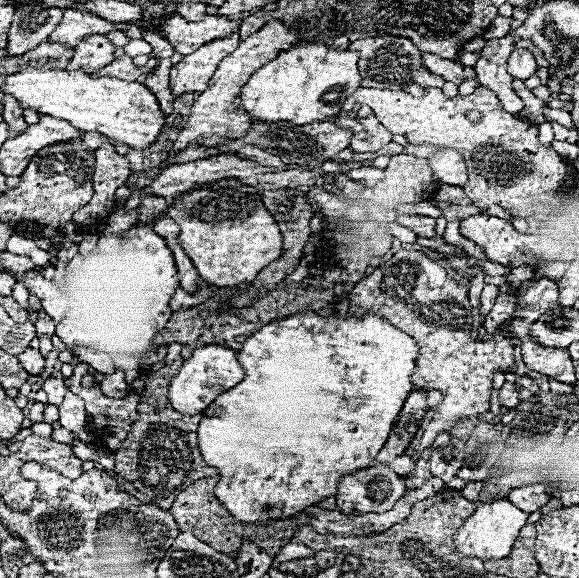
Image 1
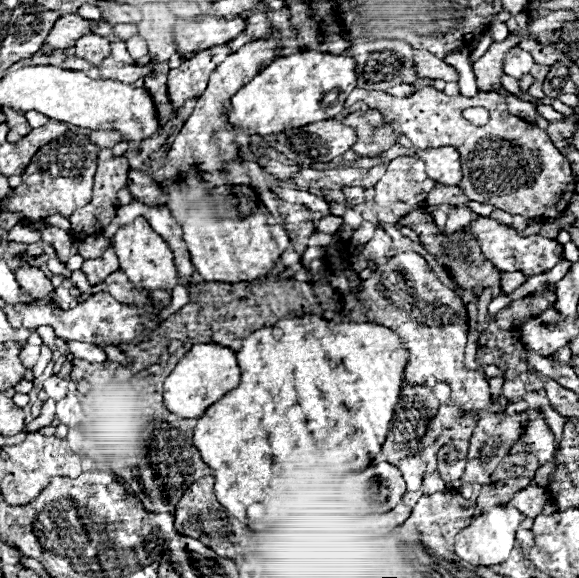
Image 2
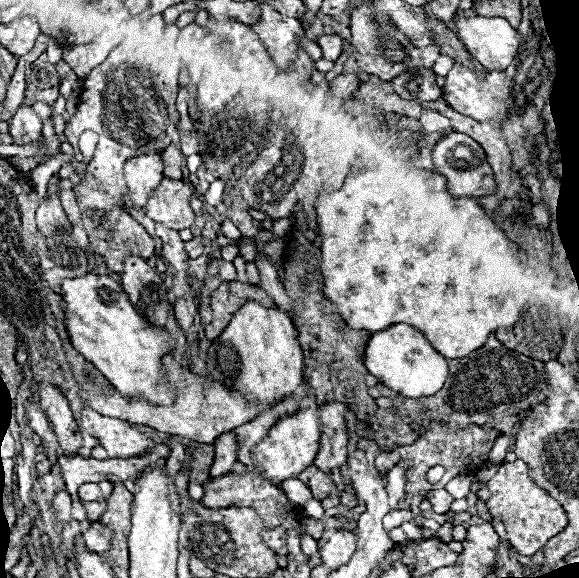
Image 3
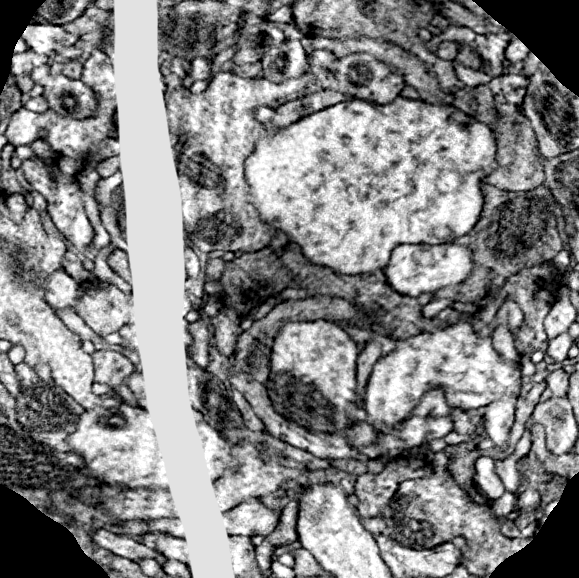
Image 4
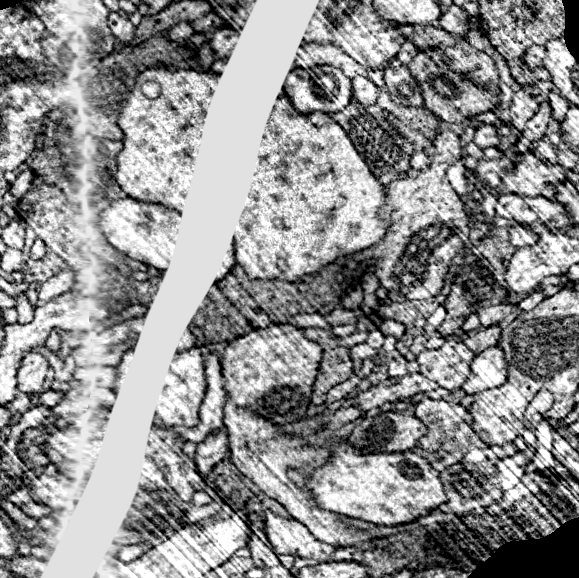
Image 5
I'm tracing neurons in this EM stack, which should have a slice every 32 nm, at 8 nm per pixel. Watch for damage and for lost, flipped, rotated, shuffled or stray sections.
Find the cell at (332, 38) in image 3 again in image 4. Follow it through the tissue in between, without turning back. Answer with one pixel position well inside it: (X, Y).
(201, 69)

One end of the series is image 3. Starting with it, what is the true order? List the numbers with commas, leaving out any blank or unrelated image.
3, 5, 2, 1, 4

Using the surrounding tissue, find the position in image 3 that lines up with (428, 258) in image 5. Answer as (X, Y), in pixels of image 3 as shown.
(274, 167)

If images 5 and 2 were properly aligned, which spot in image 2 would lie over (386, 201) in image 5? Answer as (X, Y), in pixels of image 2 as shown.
(397, 361)

